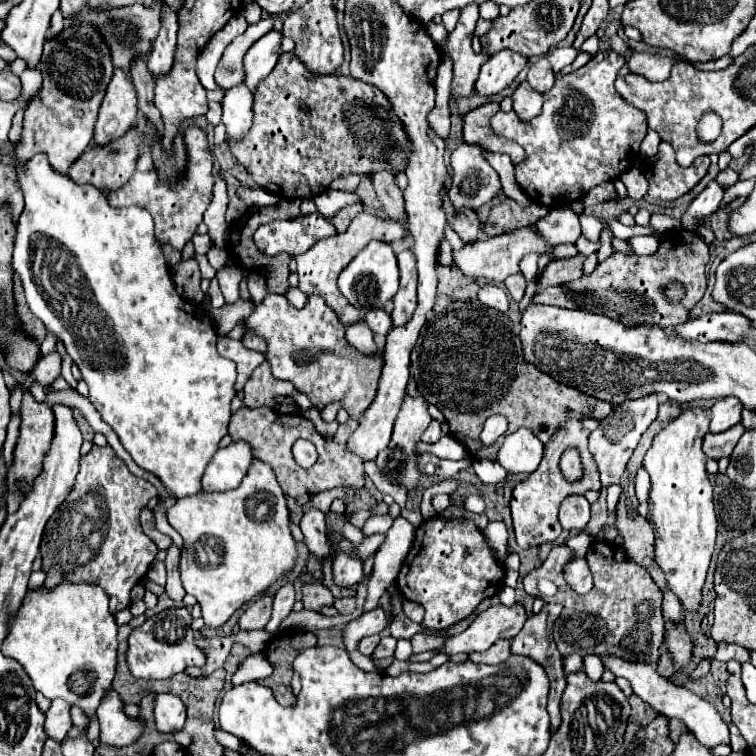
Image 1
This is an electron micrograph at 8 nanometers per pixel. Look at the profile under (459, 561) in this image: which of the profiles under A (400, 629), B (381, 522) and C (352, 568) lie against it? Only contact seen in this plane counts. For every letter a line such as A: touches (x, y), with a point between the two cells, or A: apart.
A: touches (433, 629)
B: apart
C: apart

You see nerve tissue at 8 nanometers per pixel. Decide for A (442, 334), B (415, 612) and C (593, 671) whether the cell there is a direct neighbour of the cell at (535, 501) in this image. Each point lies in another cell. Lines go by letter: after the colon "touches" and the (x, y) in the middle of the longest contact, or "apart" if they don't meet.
A: touches (558, 427)
B: apart
C: apart

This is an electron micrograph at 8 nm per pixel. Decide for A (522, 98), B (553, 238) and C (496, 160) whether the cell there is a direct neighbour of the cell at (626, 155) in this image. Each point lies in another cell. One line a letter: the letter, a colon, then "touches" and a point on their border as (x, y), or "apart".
A: touches (533, 116)
B: touches (559, 206)
C: touches (520, 186)

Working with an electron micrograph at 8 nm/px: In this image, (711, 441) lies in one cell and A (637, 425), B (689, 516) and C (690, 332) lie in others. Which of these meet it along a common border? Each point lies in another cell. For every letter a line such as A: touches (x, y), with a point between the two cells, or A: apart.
A: apart
B: touches (702, 447)
C: apart

